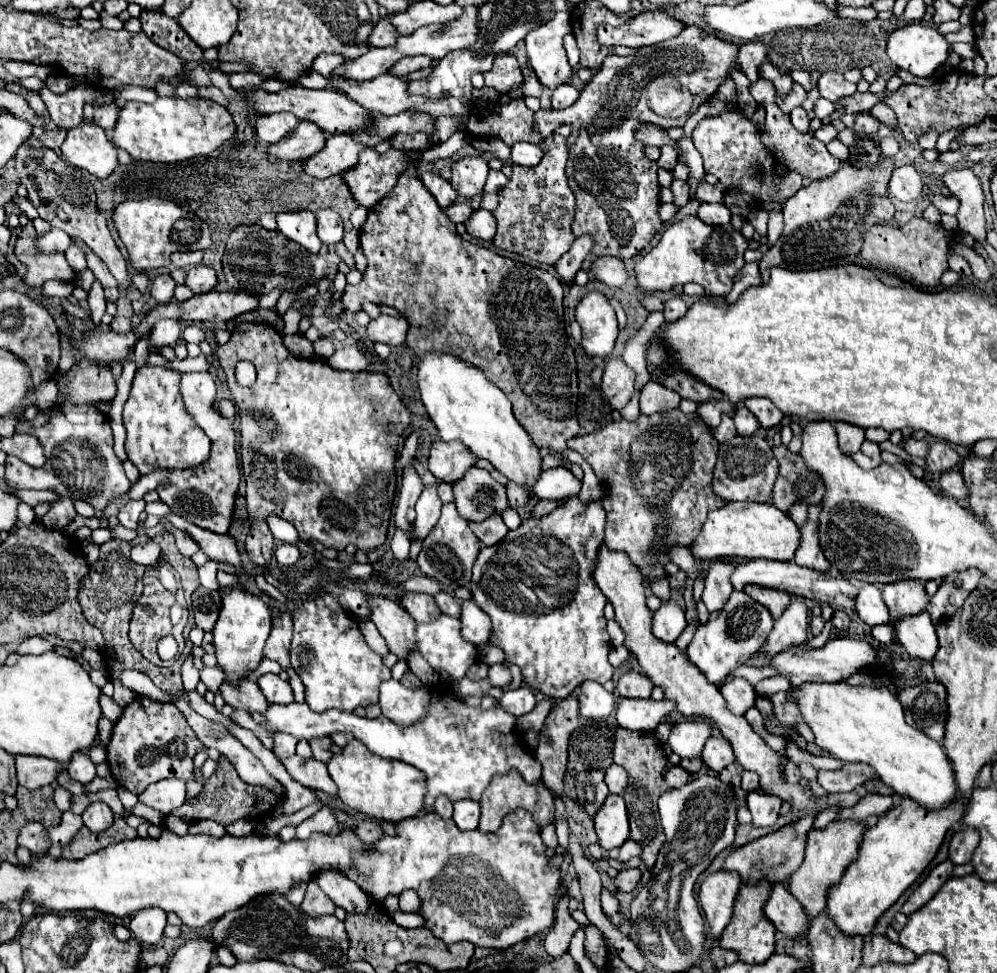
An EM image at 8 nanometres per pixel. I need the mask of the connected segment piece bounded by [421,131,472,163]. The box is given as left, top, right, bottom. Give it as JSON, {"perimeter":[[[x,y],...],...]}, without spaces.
{"perimeter":[[[458,131],[446,142],[435,145],[435,147],[431,147],[429,151],[425,151],[425,153],[421,155],[421,163],[427,163],[427,161],[437,161],[437,159],[451,157],[464,145],[470,143],[471,138],[472,137],[469,133],[465,131]]]}

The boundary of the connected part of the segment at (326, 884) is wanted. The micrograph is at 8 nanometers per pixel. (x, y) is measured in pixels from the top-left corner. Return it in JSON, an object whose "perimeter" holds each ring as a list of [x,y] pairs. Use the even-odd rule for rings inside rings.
{"perimeter":[[[323,871],[315,877],[315,883],[331,897],[337,907],[343,907],[347,913],[353,911],[367,911],[371,901],[361,887],[337,871]]]}

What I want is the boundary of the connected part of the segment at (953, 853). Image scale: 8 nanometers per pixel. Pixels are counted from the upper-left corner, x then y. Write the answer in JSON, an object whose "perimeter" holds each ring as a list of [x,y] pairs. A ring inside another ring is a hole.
{"perimeter":[[[957,827],[949,843],[949,859],[953,859],[955,865],[969,863],[977,843],[979,843],[979,835],[977,831],[973,831],[973,827],[969,827],[969,831],[965,831],[965,827]]]}

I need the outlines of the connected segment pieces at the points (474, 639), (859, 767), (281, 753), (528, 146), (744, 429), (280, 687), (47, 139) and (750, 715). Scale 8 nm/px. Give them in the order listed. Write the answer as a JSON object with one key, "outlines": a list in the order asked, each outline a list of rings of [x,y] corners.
{"outlines":[[[[469,599],[461,603],[461,635],[475,647],[489,641],[491,619]]],[[[845,763],[839,771],[819,771],[817,773],[819,785],[829,793],[853,791],[855,787],[859,787],[875,777],[877,777],[877,773],[873,771],[873,767],[869,767],[865,763]]],[[[275,733],[275,755],[279,759],[285,759],[289,755],[295,755],[295,745],[299,743],[297,737],[287,733]]],[[[515,143],[513,145],[513,153],[511,153],[511,161],[517,165],[527,165],[533,167],[543,159],[543,149],[535,143]]],[[[737,407],[737,413],[733,417],[733,423],[735,423],[735,429],[739,435],[753,435],[757,429],[759,429],[759,423],[755,419],[755,415],[747,409],[747,407]]],[[[267,673],[267,675],[261,675],[257,683],[269,703],[291,703],[293,701],[291,685],[287,681],[283,681],[281,677]]],[[[55,127],[55,129],[43,131],[43,133],[41,133],[41,141],[43,141],[49,149],[59,149],[59,147],[61,147],[61,143],[63,143],[63,139],[65,139],[65,135],[67,135],[67,131],[65,131],[65,129]]],[[[753,707],[745,713],[745,719],[749,721],[749,725],[759,733],[759,735],[765,735],[765,727],[763,727],[763,719],[761,719],[761,713]]]]}

